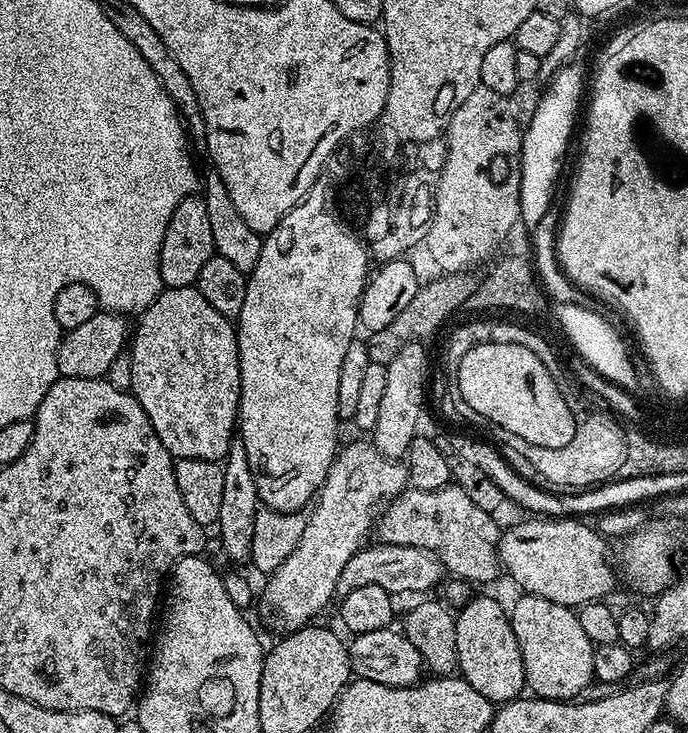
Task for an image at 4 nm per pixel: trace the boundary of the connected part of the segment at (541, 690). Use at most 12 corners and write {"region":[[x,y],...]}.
{"region":[[527,594],[511,605],[527,691],[572,702],[594,680],[579,615]]}

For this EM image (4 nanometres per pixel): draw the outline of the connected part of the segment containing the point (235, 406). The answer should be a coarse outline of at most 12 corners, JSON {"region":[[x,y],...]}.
{"region":[[164,288],[130,336],[131,393],[173,458],[223,461],[236,328]]}

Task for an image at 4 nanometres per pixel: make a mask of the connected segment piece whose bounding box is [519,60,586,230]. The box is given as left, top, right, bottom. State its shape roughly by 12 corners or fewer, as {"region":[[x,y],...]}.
{"region":[[576,60],[521,135],[519,221],[553,207],[586,76]]}

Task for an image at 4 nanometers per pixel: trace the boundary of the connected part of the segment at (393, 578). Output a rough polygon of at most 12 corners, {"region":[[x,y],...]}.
{"region":[[372,543],[346,562],[337,597],[358,586],[428,594],[444,563],[416,546]]}

